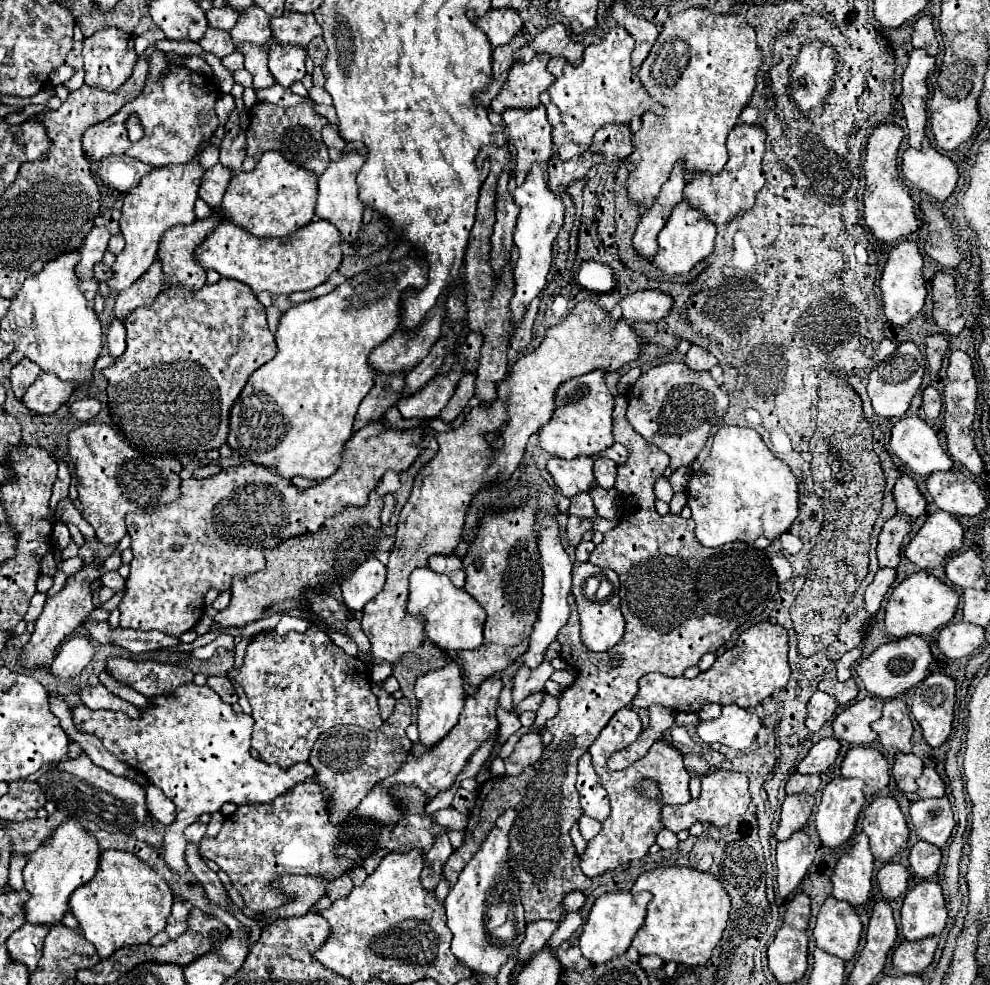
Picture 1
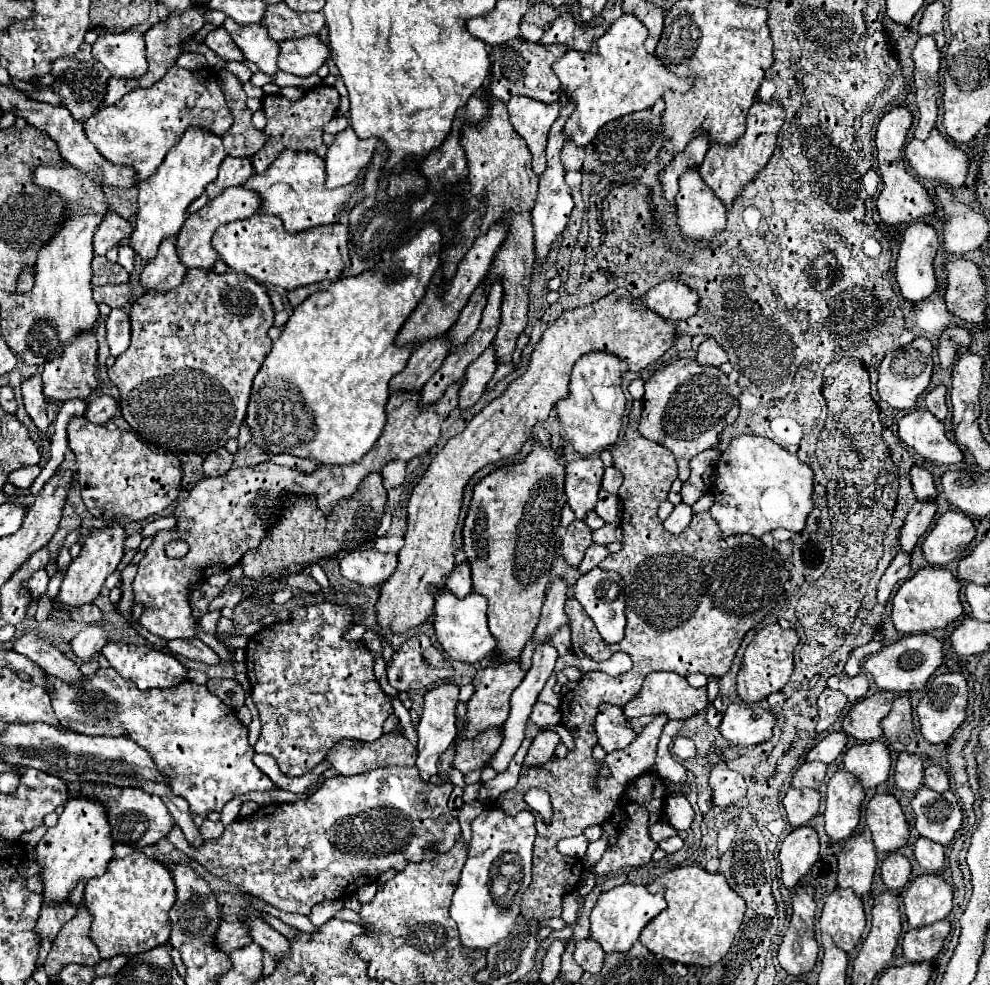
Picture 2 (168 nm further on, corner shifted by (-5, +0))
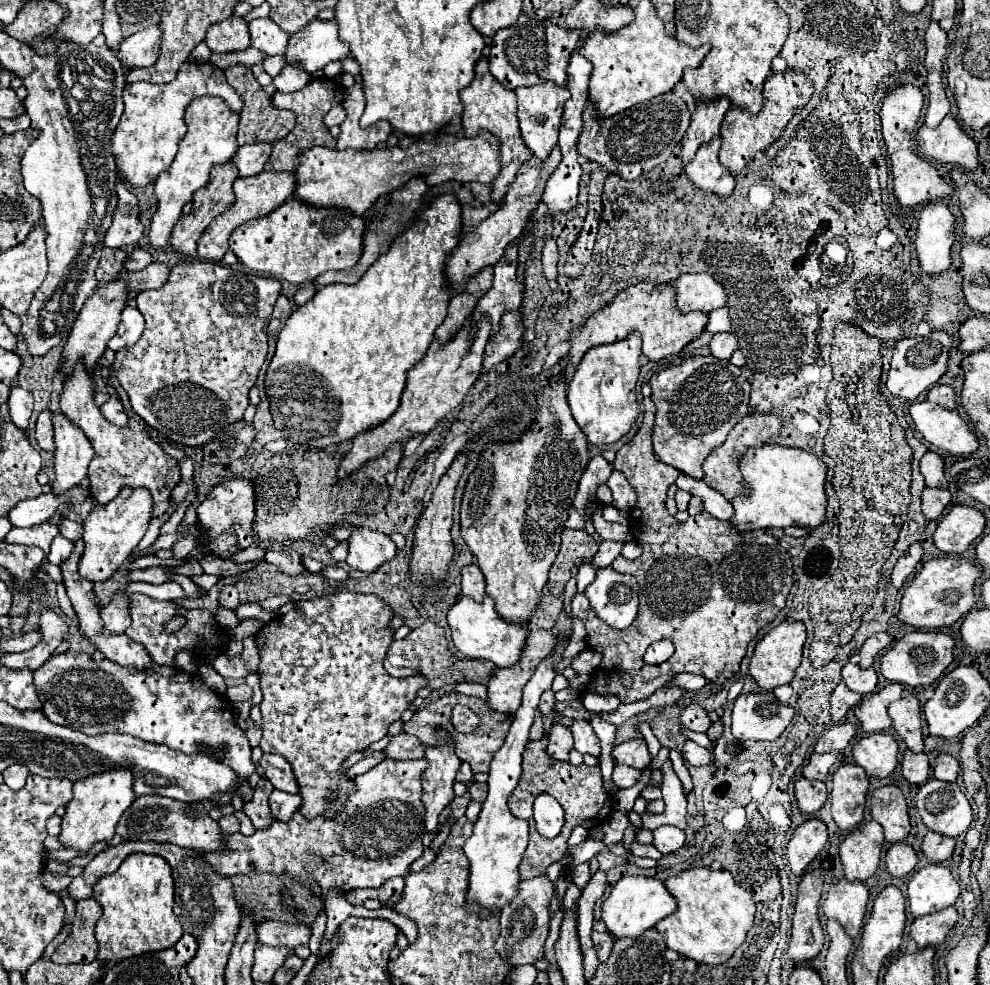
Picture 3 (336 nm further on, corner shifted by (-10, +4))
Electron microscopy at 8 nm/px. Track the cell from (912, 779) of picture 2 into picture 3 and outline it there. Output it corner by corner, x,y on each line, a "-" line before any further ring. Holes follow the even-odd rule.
906,750
904,756
902,756
902,774
912,784
924,784
930,776
928,756
924,752
914,754
914,752

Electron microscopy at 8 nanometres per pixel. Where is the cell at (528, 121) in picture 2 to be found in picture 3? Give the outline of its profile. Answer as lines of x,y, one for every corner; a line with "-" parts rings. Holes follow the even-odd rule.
544,82
536,86
516,88
516,96
518,96
518,122
520,122
524,144
534,152
536,158
544,160
550,156
552,148
558,142
558,126
562,118
562,108
564,108
564,102
570,98
570,92
564,86

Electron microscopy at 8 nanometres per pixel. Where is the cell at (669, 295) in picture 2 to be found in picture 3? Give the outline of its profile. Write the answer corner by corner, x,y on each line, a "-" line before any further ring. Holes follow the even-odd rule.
682,274
670,282
676,290
676,306
680,312
712,312
726,304
724,288
708,274

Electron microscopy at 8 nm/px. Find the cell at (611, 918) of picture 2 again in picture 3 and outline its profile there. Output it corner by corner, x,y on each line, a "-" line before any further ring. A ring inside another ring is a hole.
624,876
614,884
610,896
602,902
602,920
614,938
638,938
644,930
670,916
674,910
676,900
660,880
646,876

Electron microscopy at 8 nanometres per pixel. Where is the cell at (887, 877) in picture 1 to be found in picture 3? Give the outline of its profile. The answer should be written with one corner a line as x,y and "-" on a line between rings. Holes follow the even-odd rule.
900,842
900,844
892,844
886,852
886,868
894,878
904,878
908,874
914,872
916,864
918,864
918,856
914,852
912,846

